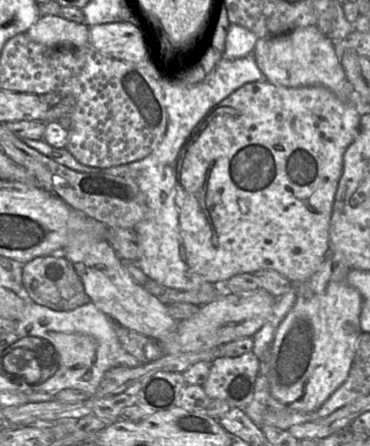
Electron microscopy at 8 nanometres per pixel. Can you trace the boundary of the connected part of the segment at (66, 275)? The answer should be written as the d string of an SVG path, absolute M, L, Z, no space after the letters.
M61 253L36 257L23 264L24 297L54 311L68 312L90 302L73 265Z

